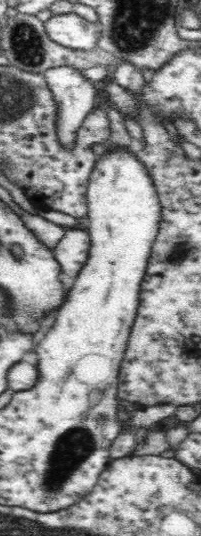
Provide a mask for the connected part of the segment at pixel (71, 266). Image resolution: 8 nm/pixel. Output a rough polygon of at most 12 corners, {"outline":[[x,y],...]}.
{"outline":[[84,226],[66,230],[52,250],[74,279],[86,263]]}

